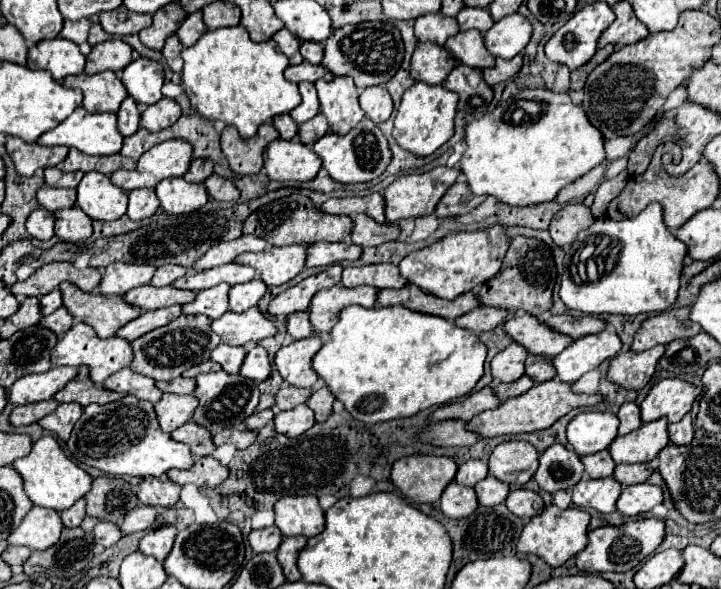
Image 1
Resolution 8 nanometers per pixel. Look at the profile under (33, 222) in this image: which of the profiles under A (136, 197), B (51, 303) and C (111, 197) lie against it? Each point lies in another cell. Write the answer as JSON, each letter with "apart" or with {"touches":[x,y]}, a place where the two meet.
{"A":"apart","B":"apart","C":"apart"}

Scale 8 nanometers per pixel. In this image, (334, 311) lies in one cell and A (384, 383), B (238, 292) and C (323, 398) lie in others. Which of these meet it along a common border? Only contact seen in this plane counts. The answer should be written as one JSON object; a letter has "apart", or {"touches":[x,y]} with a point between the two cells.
{"A":{"touches":[350,305]},"B":"apart","C":"apart"}

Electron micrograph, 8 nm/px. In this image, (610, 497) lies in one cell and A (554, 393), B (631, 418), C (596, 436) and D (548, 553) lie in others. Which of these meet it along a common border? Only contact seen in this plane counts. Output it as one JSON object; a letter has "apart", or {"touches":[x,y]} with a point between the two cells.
{"A":"apart","B":"apart","C":"apart","D":{"touches":[578,507]}}

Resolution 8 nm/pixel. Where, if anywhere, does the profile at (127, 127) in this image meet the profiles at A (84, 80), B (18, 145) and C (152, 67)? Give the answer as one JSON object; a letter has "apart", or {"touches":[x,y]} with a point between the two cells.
{"A":{"touches":[121,104]},"B":"apart","C":{"touches":[134,100]}}

